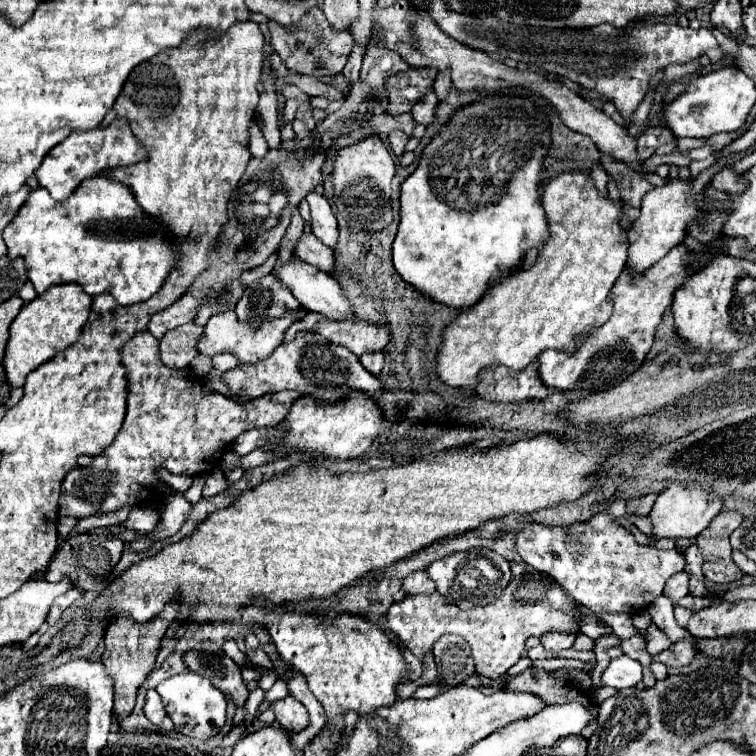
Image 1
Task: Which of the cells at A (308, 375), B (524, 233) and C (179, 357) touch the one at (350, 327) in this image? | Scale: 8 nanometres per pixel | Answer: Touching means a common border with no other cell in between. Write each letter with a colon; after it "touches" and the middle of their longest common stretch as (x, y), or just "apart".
A: touches (325, 339)
B: apart
C: apart

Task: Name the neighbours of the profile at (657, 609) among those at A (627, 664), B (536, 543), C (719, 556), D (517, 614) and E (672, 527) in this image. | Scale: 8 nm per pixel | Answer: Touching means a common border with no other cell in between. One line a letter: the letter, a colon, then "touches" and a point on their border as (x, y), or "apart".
A: apart
B: touches (653, 600)
C: apart
D: apart
E: apart

